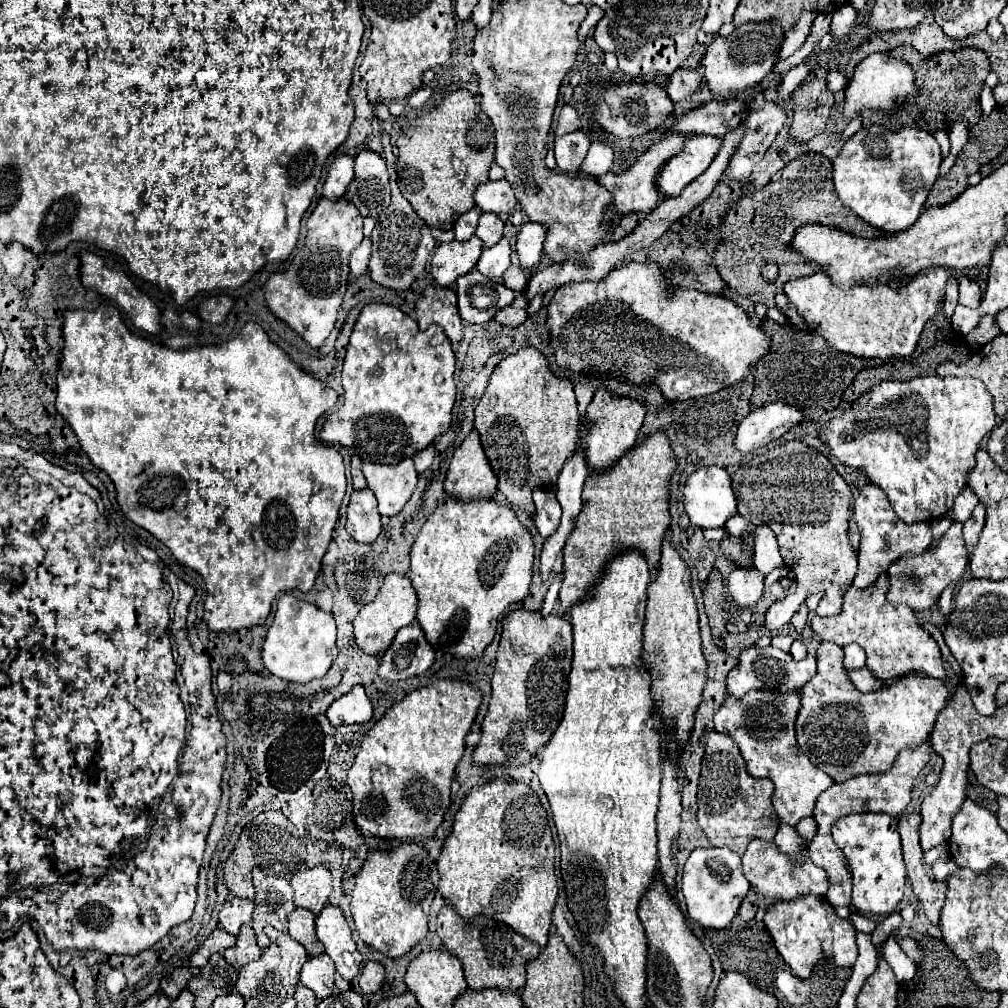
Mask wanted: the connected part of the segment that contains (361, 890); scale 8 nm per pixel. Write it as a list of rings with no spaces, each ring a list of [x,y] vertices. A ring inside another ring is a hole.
[[[416,842],[394,852],[370,852],[352,890],[352,918],[362,942],[388,958],[400,958],[428,934],[428,912],[436,896],[438,870],[428,852]]]

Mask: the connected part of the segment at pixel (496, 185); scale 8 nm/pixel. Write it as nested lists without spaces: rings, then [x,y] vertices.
[[[506,178],[480,184],[480,188],[474,194],[474,200],[482,212],[494,212],[494,214],[502,214],[502,212],[510,214],[518,204],[514,190]]]

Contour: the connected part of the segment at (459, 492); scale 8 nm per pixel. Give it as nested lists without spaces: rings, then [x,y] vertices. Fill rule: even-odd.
[[[472,430],[454,452],[444,480],[444,490],[448,496],[462,502],[492,498],[496,494],[496,476],[480,446],[476,430]]]

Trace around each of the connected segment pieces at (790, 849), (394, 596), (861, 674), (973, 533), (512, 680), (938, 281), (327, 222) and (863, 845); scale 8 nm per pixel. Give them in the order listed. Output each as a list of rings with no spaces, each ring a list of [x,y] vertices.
[[[780,822],[780,828],[778,828],[778,834],[774,836],[774,842],[780,846],[780,850],[784,854],[790,854],[790,856],[796,856],[802,850],[802,846],[806,844],[806,840],[792,826],[788,826],[784,822]]]
[[[388,574],[384,578],[384,584],[378,592],[378,596],[366,604],[360,614],[354,620],[354,636],[356,636],[356,644],[362,652],[366,654],[384,654],[388,650],[388,646],[392,644],[396,632],[408,624],[412,624],[414,616],[416,616],[416,590],[410,584],[410,580],[406,576],[400,574]]]
[[[866,666],[860,668],[860,670],[856,670],[856,672],[850,672],[848,676],[852,678],[852,684],[856,684],[856,688],[860,692],[874,692],[874,690],[880,690],[880,688],[884,688],[888,684],[886,680],[874,676],[872,670],[868,670]]]
[[[976,506],[972,516],[964,522],[964,544],[968,550],[968,556],[972,554],[972,550],[976,548],[978,540],[980,540],[980,532],[984,528],[984,508]]]
[[[514,610],[502,620],[502,638],[492,676],[492,698],[482,722],[482,738],[474,750],[474,764],[528,764],[556,732],[568,692],[572,664],[572,626],[568,616],[542,618],[538,612]]]
[[[936,268],[926,274],[918,274],[902,288],[858,286],[848,292],[832,286],[826,274],[816,272],[812,276],[786,282],[784,292],[796,306],[798,314],[804,318],[808,332],[822,336],[828,346],[856,358],[890,358],[910,356],[914,352],[924,324],[938,312],[946,296],[946,284],[950,278],[958,280],[960,304],[978,308],[982,298],[978,284],[966,278],[962,272],[950,272],[948,268]]]
[[[344,196],[338,200],[320,198],[312,214],[308,216],[308,230],[302,246],[294,252],[290,266],[284,272],[270,274],[266,282],[268,308],[294,328],[312,348],[320,348],[330,336],[338,308],[342,304],[346,282],[350,276],[350,254],[362,242],[362,216],[358,208]]]
[[[872,812],[850,814],[834,824],[832,836],[850,864],[854,880],[852,906],[864,916],[884,916],[894,912],[906,886],[906,866],[902,858],[900,834],[896,832],[896,818]]]

